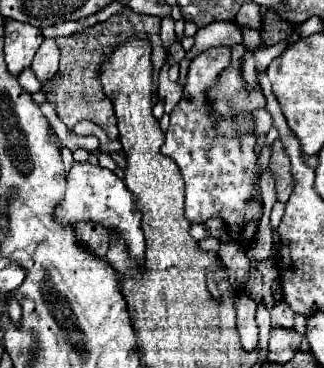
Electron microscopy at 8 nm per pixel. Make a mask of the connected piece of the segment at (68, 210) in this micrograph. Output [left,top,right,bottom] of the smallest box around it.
[56,162,144,260]

